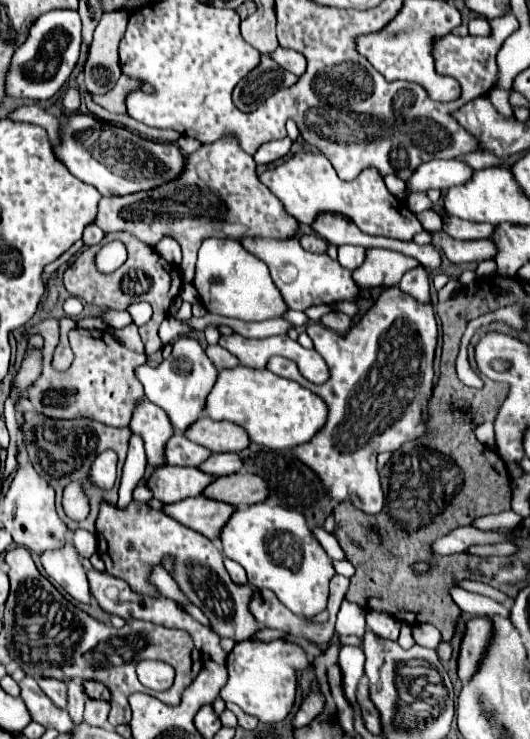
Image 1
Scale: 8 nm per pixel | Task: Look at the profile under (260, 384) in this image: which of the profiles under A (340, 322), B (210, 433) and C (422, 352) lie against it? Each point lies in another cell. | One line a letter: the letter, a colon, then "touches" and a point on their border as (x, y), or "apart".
A: apart
B: touches (235, 424)
C: touches (308, 389)

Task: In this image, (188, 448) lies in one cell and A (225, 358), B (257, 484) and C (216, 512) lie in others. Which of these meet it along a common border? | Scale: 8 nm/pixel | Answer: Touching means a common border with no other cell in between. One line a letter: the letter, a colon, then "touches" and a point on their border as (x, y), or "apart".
A: apart
B: apart
C: apart

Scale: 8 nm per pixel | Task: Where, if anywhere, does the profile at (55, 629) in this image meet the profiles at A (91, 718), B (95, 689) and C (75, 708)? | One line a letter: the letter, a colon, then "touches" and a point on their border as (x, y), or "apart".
A: touches (108, 714)
B: touches (103, 684)
C: touches (75, 678)

